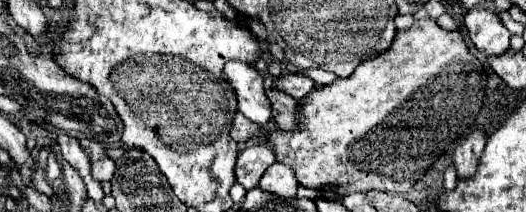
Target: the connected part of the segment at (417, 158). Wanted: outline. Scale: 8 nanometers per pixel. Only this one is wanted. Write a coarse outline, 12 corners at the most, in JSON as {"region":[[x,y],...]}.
{"region":[[434,19],[268,131],[298,183],[438,193],[486,73]]}

